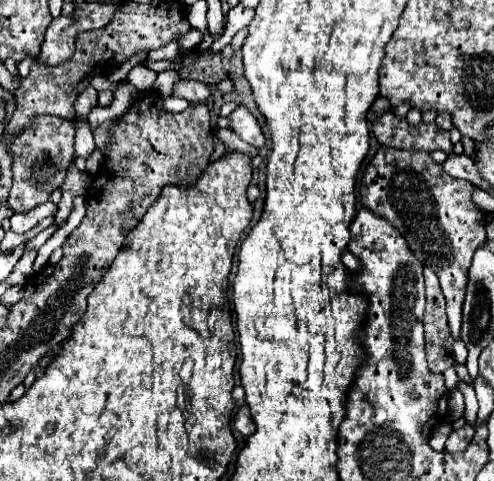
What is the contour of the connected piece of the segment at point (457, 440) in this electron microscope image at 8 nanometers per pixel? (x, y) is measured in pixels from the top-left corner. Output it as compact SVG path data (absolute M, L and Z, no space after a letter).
M470 424L452 430L452 434L446 442L446 452L464 452L466 446L472 442L472 438L474 438L474 426L470 426Z

